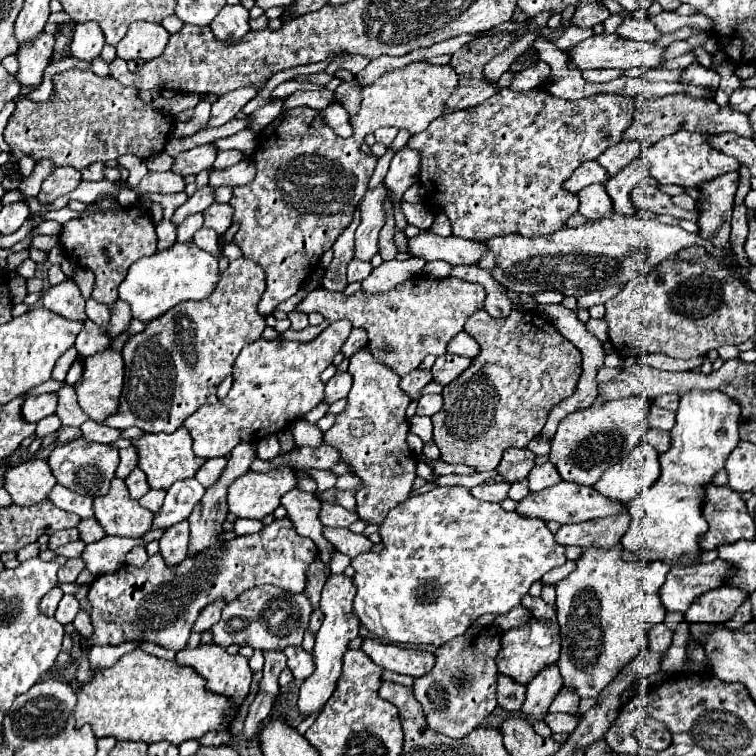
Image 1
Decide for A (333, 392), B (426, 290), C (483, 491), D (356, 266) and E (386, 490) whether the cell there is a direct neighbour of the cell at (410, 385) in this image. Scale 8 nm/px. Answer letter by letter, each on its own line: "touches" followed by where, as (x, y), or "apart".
A: apart
B: touches (409, 371)
C: apart
D: apart
E: touches (403, 390)

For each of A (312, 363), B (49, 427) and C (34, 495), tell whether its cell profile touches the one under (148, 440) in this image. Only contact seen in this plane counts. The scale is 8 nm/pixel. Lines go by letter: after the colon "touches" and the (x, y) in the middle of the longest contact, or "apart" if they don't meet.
A: touches (192, 443)
B: apart
C: apart

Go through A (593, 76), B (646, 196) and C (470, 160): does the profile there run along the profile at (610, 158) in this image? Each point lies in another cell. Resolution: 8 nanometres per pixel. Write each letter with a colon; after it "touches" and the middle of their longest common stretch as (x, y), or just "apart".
A: apart
B: apart
C: touches (609, 147)

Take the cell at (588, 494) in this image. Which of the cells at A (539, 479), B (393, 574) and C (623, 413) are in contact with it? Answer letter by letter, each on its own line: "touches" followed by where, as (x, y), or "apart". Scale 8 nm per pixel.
A: touches (547, 486)
B: touches (530, 517)
C: touches (577, 483)

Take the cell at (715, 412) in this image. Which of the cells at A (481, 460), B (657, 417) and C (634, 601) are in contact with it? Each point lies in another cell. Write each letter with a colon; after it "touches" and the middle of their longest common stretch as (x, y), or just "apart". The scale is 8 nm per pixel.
A: apart
B: touches (674, 421)
C: touches (657, 559)

